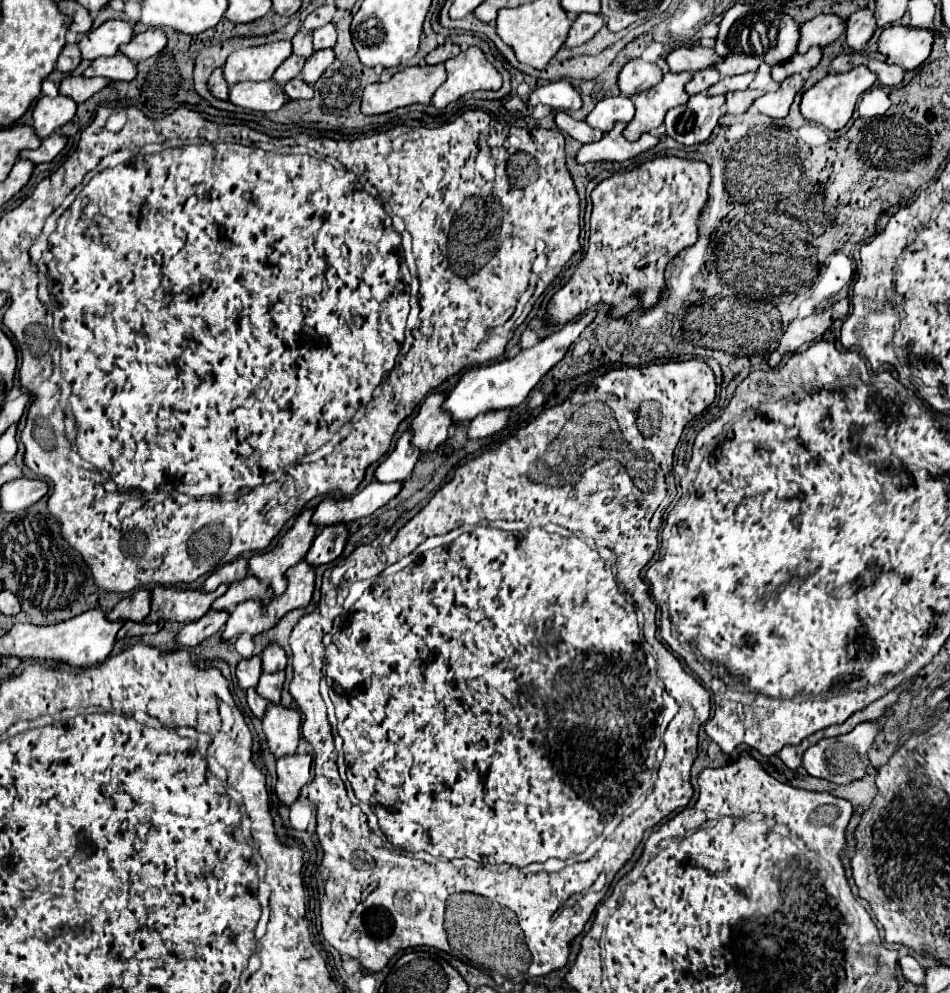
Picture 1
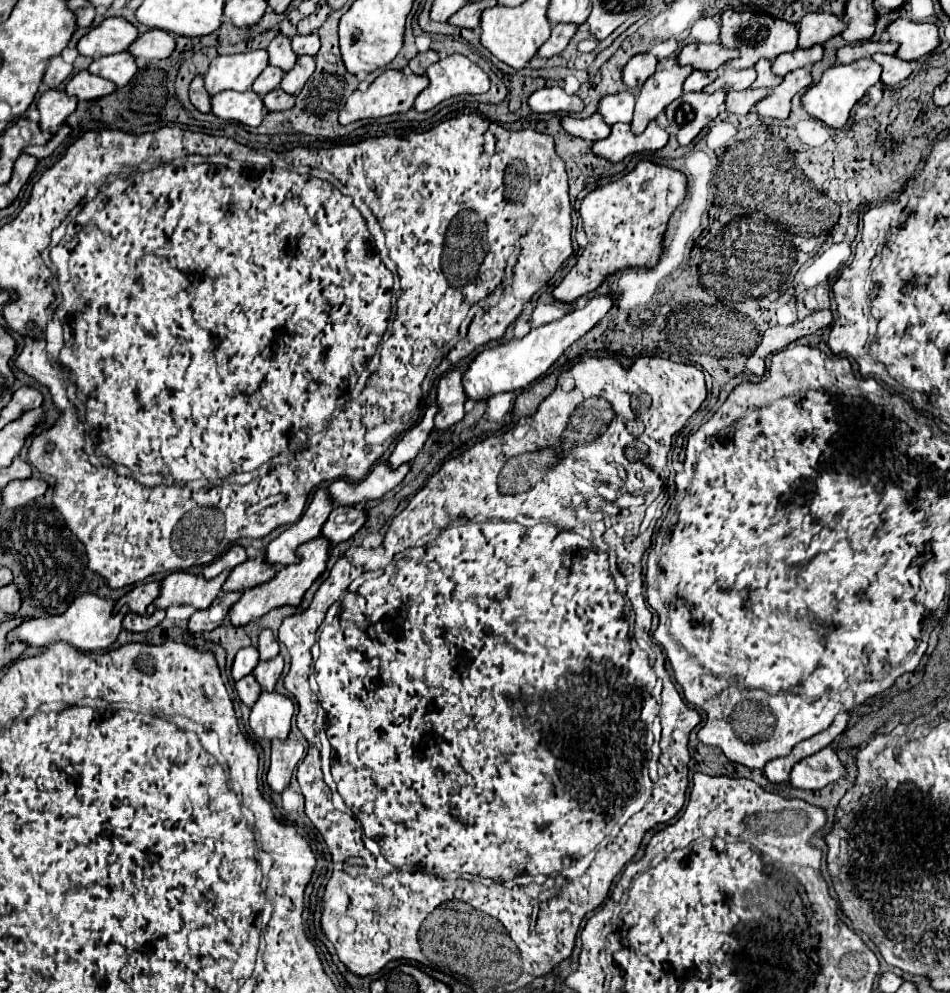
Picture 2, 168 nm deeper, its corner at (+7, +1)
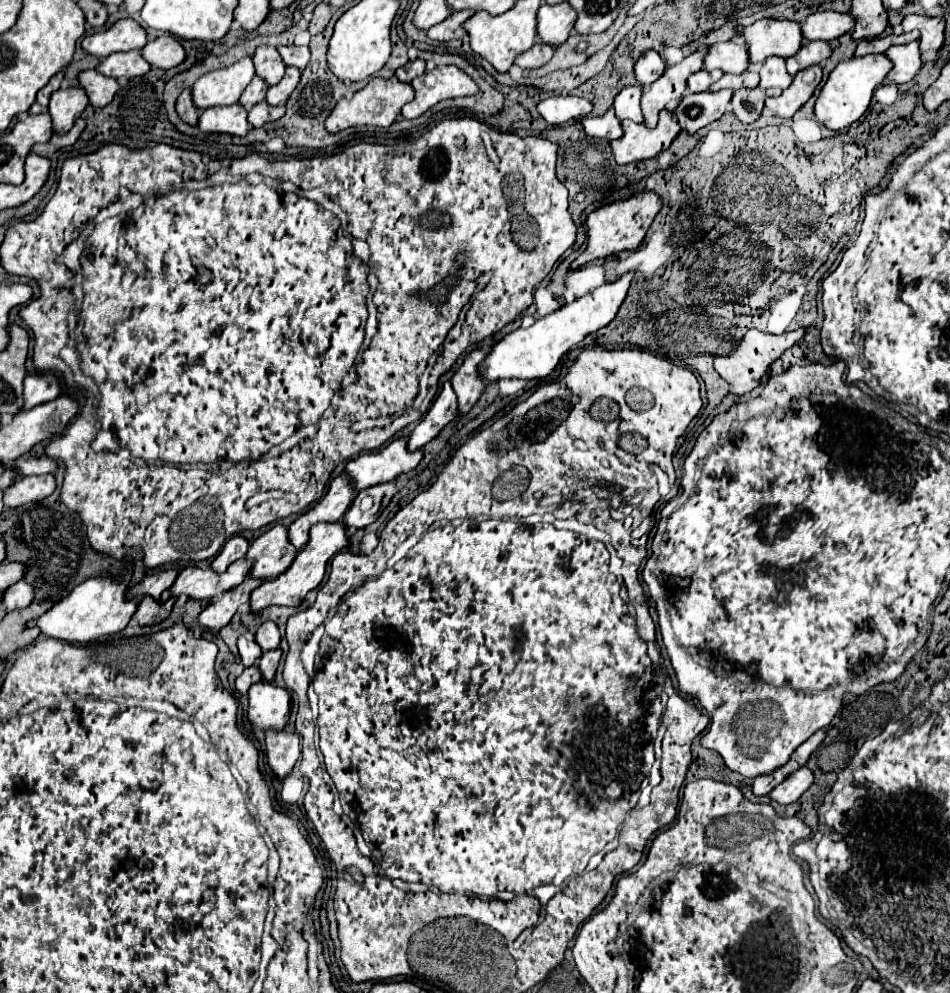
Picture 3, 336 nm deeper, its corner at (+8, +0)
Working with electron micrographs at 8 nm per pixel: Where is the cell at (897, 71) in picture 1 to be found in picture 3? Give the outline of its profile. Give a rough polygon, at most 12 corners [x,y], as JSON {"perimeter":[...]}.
{"perimeter":[[919,42],[891,46],[887,78],[903,84],[921,68]]}

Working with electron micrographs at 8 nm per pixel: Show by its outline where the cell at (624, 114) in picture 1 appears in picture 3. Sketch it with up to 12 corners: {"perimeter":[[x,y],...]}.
{"perimeter":[[641,86],[623,88],[613,102],[619,120],[643,122]]}

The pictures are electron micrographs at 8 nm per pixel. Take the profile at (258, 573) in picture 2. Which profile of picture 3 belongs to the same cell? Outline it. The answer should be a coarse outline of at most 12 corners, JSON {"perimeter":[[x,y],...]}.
{"perimeter":[[273,526],[247,550],[249,578],[285,572],[297,550],[287,528]]}

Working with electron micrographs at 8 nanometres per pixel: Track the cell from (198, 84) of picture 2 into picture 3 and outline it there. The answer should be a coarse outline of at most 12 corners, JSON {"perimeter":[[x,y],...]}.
{"perimeter":[[191,88],[177,100],[177,112],[187,124],[197,124],[199,110],[193,104]]}

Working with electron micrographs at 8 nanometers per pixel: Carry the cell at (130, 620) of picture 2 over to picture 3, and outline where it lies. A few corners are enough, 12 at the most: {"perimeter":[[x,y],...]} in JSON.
{"perimeter":[[143,598],[135,620],[139,626],[163,622],[171,612],[171,602],[159,604]]}

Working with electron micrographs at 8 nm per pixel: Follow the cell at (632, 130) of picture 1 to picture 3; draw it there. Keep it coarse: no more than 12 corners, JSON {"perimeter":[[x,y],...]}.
{"perimeter":[[693,52],[643,90],[645,126],[657,126],[667,102],[679,100],[687,78],[703,68]]}

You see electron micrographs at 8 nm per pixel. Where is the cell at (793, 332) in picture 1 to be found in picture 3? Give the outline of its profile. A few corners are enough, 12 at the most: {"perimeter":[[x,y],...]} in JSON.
{"perimeter":[[807,328],[765,334],[749,330],[715,370],[733,394],[759,386],[767,366]]}

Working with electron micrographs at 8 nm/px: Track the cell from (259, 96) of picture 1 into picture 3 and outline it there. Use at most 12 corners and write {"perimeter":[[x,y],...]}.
{"perimeter":[[237,104],[211,106],[199,116],[203,132],[245,136],[247,110]]}

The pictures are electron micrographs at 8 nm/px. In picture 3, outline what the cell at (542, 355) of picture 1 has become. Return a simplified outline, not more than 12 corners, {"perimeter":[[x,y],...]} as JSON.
{"perimeter":[[633,274],[507,334],[479,364],[485,382],[549,376],[607,326]]}

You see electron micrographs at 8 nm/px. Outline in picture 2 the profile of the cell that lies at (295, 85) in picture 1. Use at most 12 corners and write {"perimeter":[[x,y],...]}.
{"perimeter":[[272,89],[262,101],[266,111],[294,107],[294,95]]}

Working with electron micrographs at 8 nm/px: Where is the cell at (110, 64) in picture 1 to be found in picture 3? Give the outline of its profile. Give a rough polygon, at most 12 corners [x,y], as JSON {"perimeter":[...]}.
{"perimeter":[[141,52],[111,54],[97,72],[111,78],[135,78],[151,66]]}

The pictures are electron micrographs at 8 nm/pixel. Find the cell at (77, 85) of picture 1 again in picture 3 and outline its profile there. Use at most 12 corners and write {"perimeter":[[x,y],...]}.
{"perimeter":[[97,70],[79,72],[89,104],[107,106],[119,90],[117,80]]}

